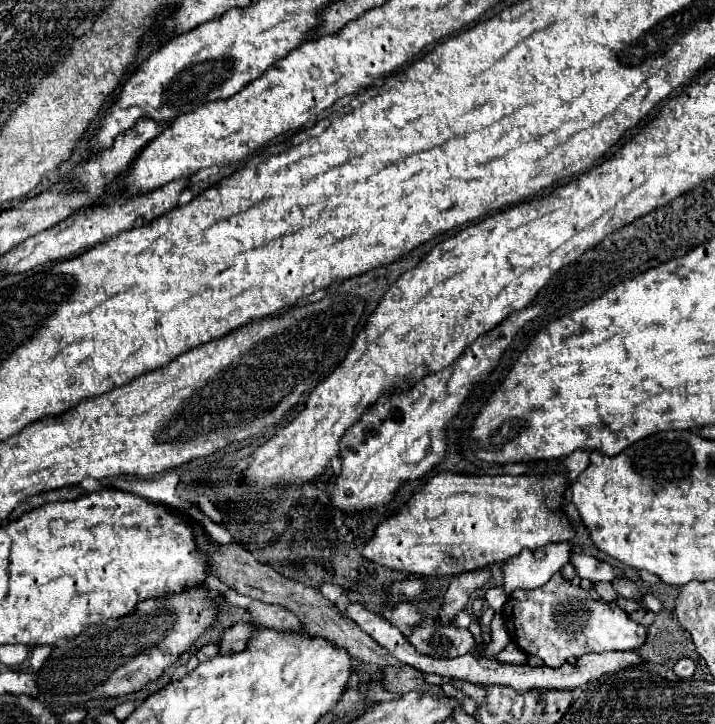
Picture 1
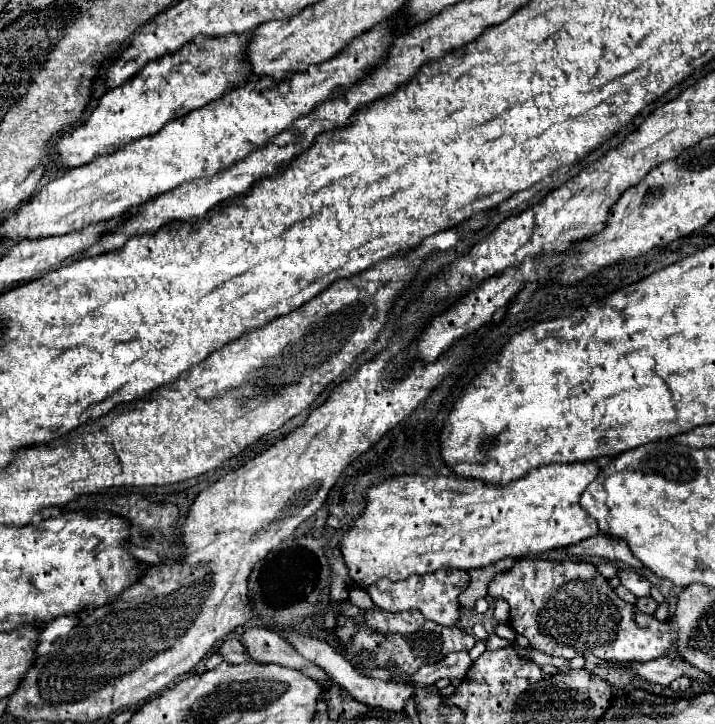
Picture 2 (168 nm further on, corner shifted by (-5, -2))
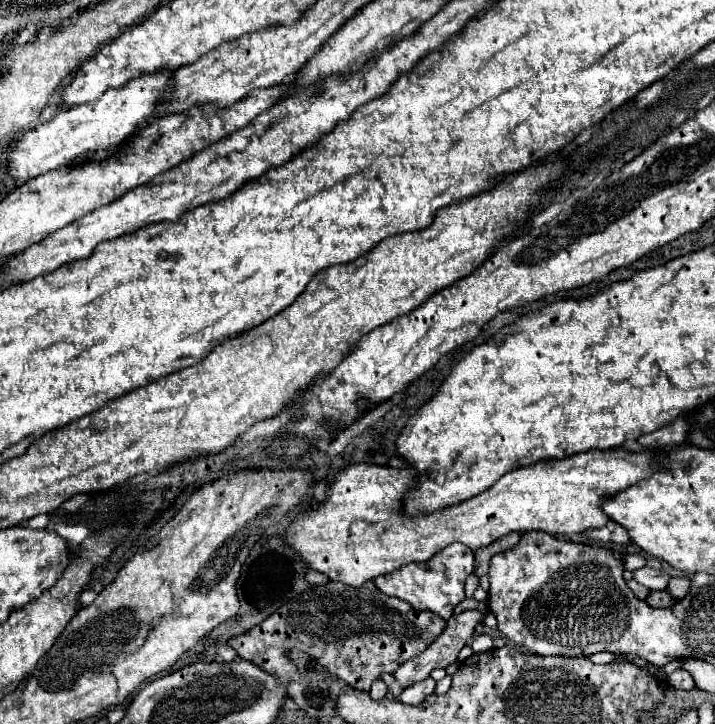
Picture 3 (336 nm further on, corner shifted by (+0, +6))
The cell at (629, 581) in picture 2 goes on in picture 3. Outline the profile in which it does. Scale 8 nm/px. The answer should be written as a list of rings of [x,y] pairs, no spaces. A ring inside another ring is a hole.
[[[642,566],[638,570],[632,572],[634,574],[634,580],[650,590],[664,590],[666,584],[668,584],[668,574],[666,572],[658,572],[658,570],[652,570],[648,566]]]

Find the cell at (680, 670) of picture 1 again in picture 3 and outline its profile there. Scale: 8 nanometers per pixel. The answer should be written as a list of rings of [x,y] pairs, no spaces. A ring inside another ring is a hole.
[[[676,670],[676,672],[668,674],[666,682],[672,684],[674,688],[678,688],[678,690],[692,690],[694,688],[694,680],[686,670]]]

